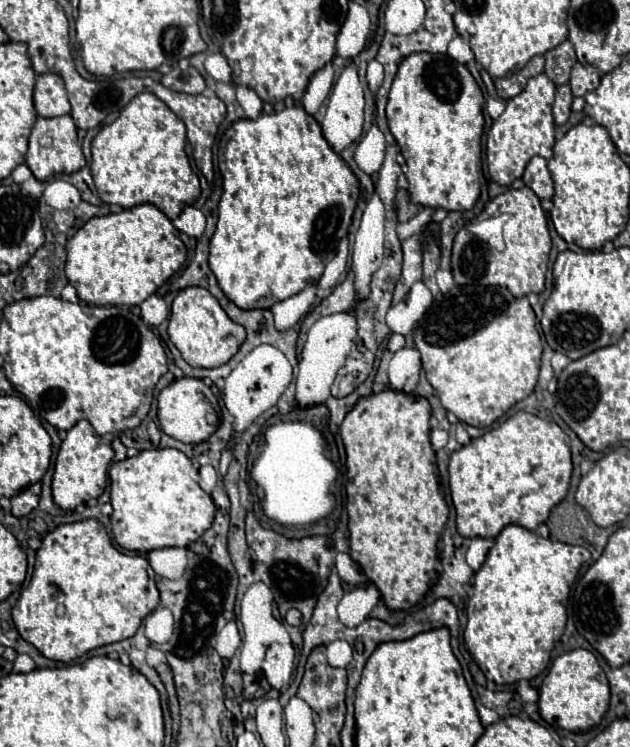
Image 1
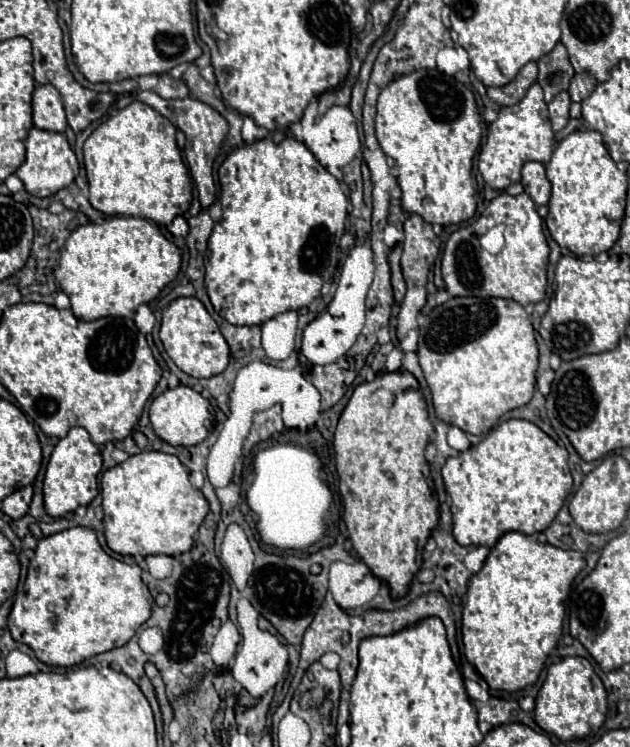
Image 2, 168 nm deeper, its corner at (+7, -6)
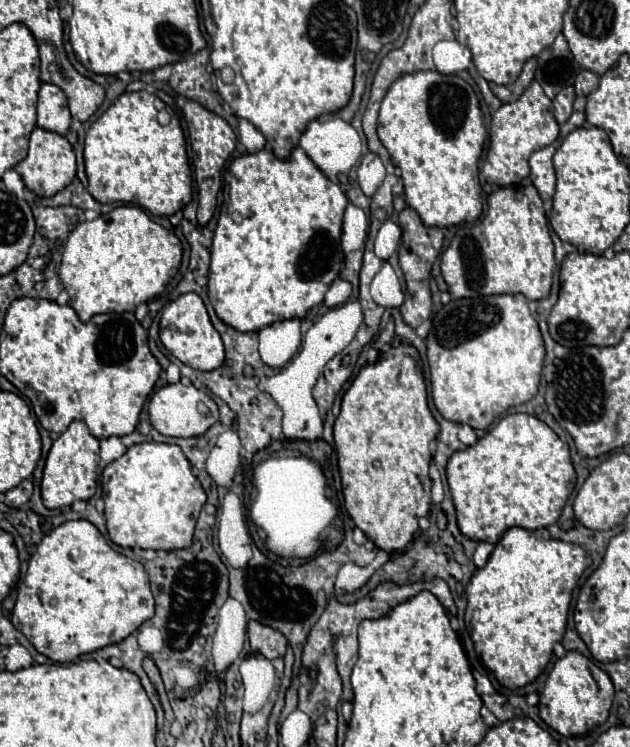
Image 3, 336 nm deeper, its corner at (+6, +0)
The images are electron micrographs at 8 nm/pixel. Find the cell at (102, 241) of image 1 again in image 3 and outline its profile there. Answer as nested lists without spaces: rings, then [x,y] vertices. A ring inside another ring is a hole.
[[[119,206],[109,214],[103,214],[91,222],[81,222],[69,234],[63,250],[58,276],[71,298],[71,308],[83,322],[89,322],[101,312],[129,312],[139,304],[149,302],[175,278],[181,266],[181,242],[179,238],[153,222],[139,206]]]

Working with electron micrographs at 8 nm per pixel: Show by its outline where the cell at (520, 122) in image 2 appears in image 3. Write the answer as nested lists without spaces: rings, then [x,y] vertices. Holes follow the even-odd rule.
[[[531,82],[531,86],[521,94],[519,100],[513,104],[503,104],[491,120],[489,128],[489,150],[485,156],[485,162],[481,164],[481,172],[487,178],[487,182],[493,182],[497,186],[509,186],[521,182],[529,174],[527,160],[535,150],[541,150],[555,142],[559,136],[559,124],[553,118],[551,100],[543,94],[543,88],[539,82]]]

